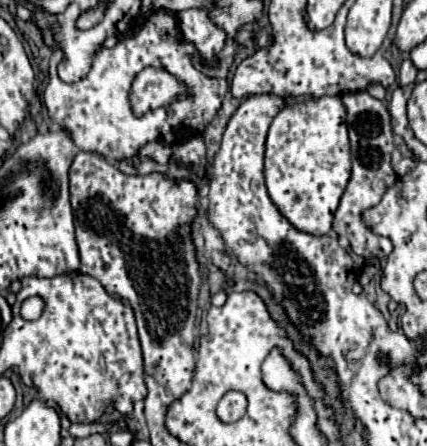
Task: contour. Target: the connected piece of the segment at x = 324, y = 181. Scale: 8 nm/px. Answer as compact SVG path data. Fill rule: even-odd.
M321 96L285 106L271 122L267 144L265 144L265 184L269 198L277 210L301 232L313 236L325 236L331 230L333 214L341 202L341 194L349 182L351 158L349 158L349 136L345 126L345 106L339 96Z

